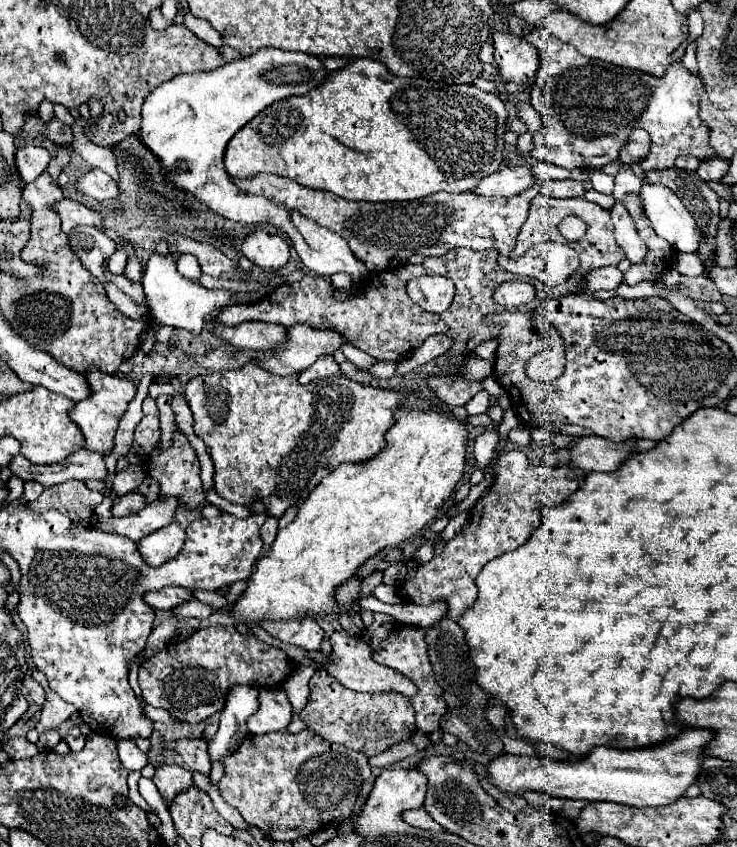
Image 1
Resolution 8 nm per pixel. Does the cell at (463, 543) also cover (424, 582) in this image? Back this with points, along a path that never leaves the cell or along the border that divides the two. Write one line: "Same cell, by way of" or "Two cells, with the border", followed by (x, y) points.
Same cell, by way of (451, 548), (446, 572)

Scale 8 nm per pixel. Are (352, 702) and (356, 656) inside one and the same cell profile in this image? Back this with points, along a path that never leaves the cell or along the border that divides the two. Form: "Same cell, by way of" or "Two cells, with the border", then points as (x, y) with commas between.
Two cells, with the border (323, 667), (326, 672), (329, 672), (335, 679), (338, 679), (341, 685), (348, 687), (350, 690), (363, 693), (399, 694), (410, 698)

